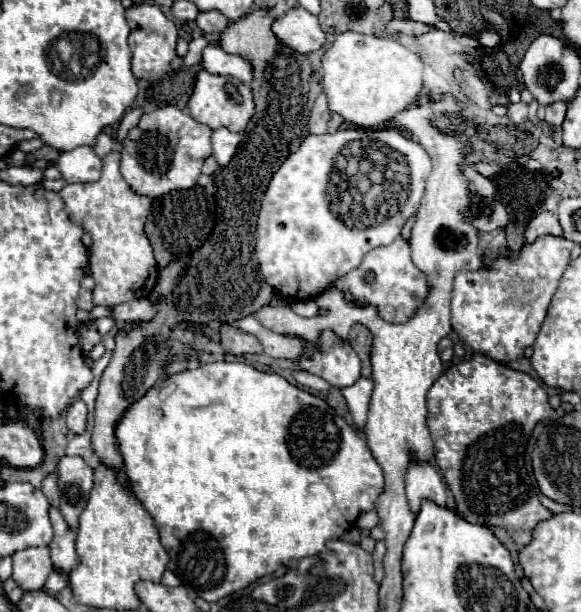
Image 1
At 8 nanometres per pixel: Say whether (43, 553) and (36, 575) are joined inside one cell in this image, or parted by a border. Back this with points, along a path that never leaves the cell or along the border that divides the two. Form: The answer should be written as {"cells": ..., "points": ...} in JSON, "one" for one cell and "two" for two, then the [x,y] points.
{"cells":"one","points":[[38,564]]}

